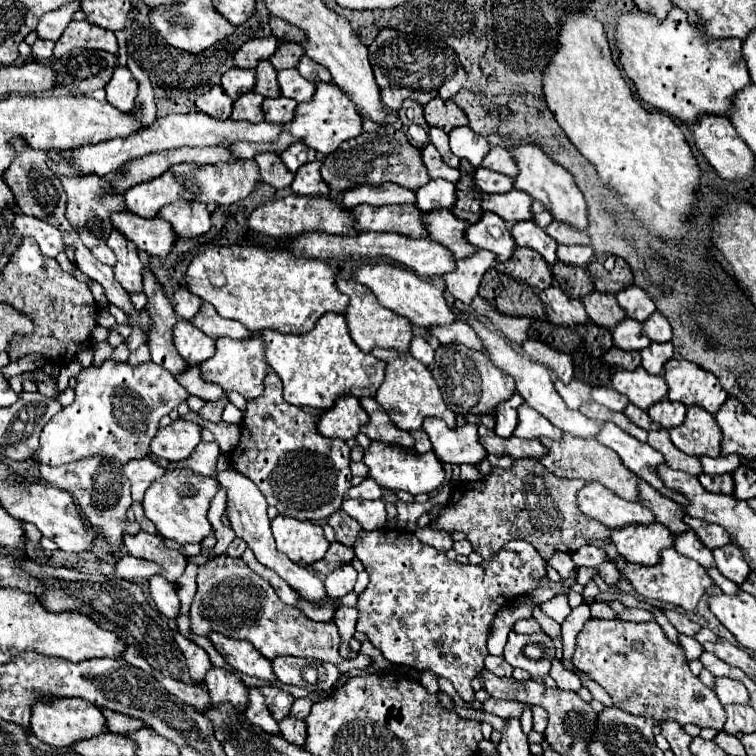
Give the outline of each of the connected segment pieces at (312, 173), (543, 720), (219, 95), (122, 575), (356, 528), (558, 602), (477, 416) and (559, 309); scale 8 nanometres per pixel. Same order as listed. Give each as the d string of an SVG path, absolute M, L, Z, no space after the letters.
M321 161L305 163L295 173L293 181L293 193L297 195L329 195L329 185L321 179Z
M531 707L533 711L533 731L543 733L547 727L547 711L543 707Z
M215 85L211 91L201 95L195 101L195 105L199 111L203 111L215 119L229 119L231 109L233 109L233 99L229 95L225 95L221 85Z
M125 555L117 561L115 565L115 577L119 579L149 579L153 575L157 575L161 571L161 567L157 563L133 557L133 555Z
M337 511L327 519L327 523L335 529L337 541L353 547L353 543L357 541L357 533L361 531L361 525L353 517L349 517L345 511Z
M555 595L551 601L543 603L541 609L551 617L555 619L557 623L563 623L567 619L567 615L571 613L571 607L567 603L567 595Z
M459 343L439 345L439 349L435 351L435 361L429 367L429 371L433 373L447 407L453 413L461 413L461 415L473 413L467 415L465 419L471 423L483 423L487 429L495 427L495 417L481 413L495 413L495 407L515 393L515 381L499 367L495 367L483 351L473 351Z
M551 285L545 291L541 291L541 301L545 303L545 311L549 315L549 321L555 325L581 325L587 323L589 317L585 313L585 307L581 299L569 297L561 291L561 287Z

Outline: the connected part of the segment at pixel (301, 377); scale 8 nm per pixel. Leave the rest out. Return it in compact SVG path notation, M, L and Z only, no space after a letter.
M325 313L313 331L305 333L305 335L285 335L285 333L277 333L277 331L261 331L261 339L265 341L265 359L267 365L281 377L283 387L285 387L285 401L291 405L309 405L309 407L317 407L317 409L331 409L335 399L339 395L353 395L353 397L375 397L375 391L379 389L381 381L383 381L383 373L385 373L385 363L375 359L369 353L363 353L353 339L349 337L349 329L345 323L345 317L339 313Z

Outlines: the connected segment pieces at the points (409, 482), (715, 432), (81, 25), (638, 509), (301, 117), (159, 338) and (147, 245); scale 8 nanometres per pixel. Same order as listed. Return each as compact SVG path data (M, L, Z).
M371 441L371 445L365 449L363 463L369 467L369 477L373 477L381 487L391 491L407 491L411 495L431 493L445 479L441 461L435 457L433 451L419 455L419 453L413 453L411 449L405 451L397 445L389 445L383 441Z
M689 407L683 425L669 429L671 441L687 455L721 455L721 429L711 413L701 407Z
M71 21L63 35L59 37L53 55L61 57L69 53L73 47L85 47L85 49L103 49L119 57L119 43L115 39L113 31L101 29L99 25L93 25L89 21Z
M587 483L577 493L579 507L585 515L597 519L609 529L629 525L629 523L653 523L655 515L641 503L629 503L621 499L619 495L613 495L607 487L601 487L601 483Z
M317 83L315 95L311 101L299 103L295 111L295 119L285 125L295 137L299 137L305 145L313 147L315 151L329 155L333 153L345 139L357 137L363 133L361 127L361 115L357 113L355 103L335 85L335 83Z
M143 269L143 285L145 295L149 303L145 305L145 311L151 315L153 325L149 331L149 349L151 349L151 361L165 367L171 375L181 375L189 363L181 359L177 349L173 347L173 325L177 323L177 315L173 311L171 301L165 297L159 281L149 269Z
M117 211L111 215L111 221L121 235L125 235L129 241L133 241L139 249L147 251L149 255L163 257L171 251L175 233L169 221L161 217L141 219L131 211Z

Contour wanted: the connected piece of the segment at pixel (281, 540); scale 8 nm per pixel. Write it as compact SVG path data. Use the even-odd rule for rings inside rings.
M277 515L271 521L271 529L277 541L277 549L297 565L311 567L329 549L329 541L325 539L321 525L311 521Z

